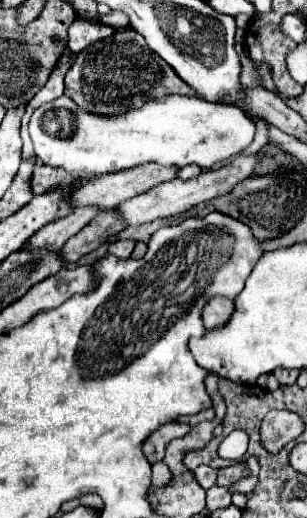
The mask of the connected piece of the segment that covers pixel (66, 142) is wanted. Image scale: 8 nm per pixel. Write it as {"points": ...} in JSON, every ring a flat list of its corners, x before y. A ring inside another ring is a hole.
{"points":[[62,95,52,103,40,105,30,117,30,139,36,157,44,165,66,169,84,181,140,167,144,163,178,169,196,163,208,169,246,149,252,143,254,131,254,121,242,109,226,107,224,103,202,103,202,99,188,95,162,95,160,99,148,99,138,109,116,115,90,113,80,109,70,97],[50,113,68,113,68,137,48,131,46,125]]}

